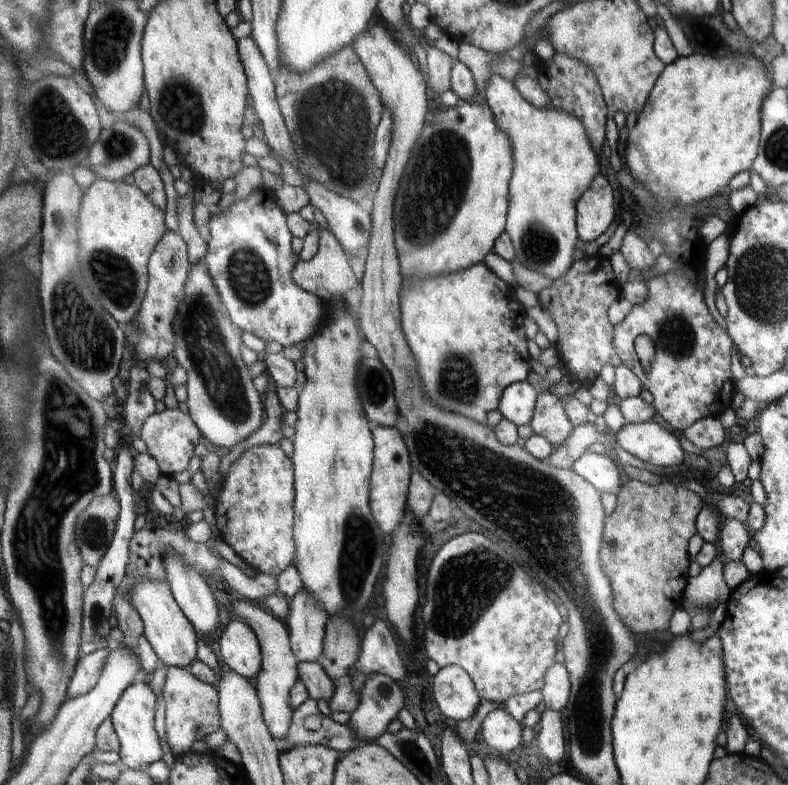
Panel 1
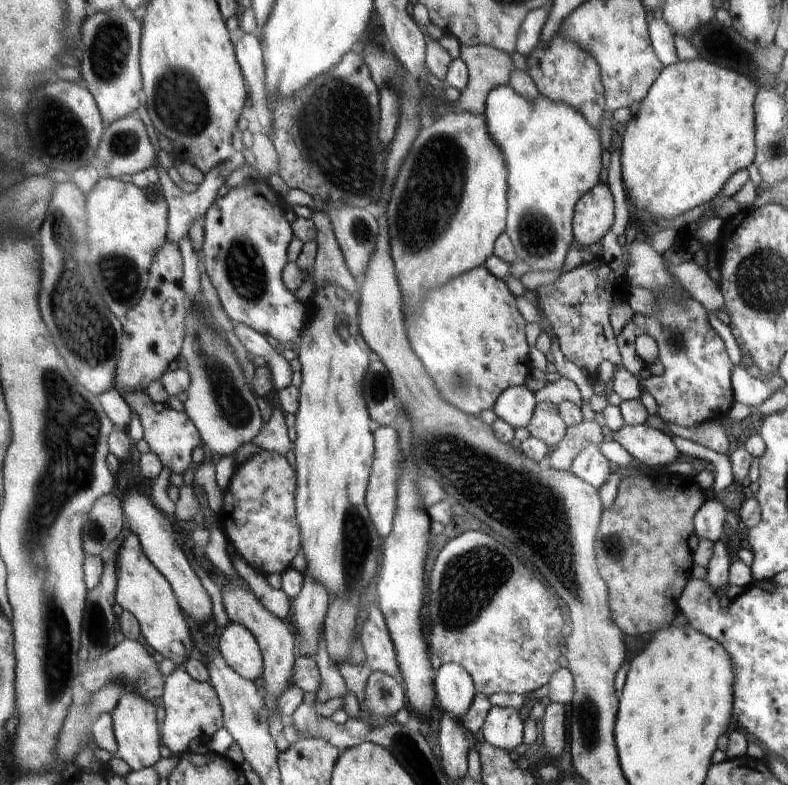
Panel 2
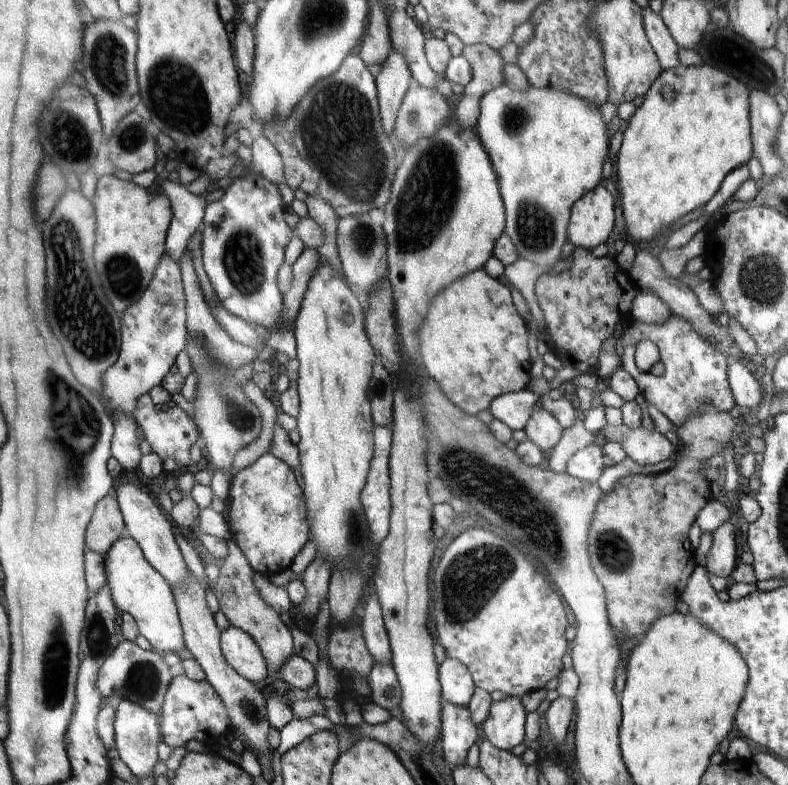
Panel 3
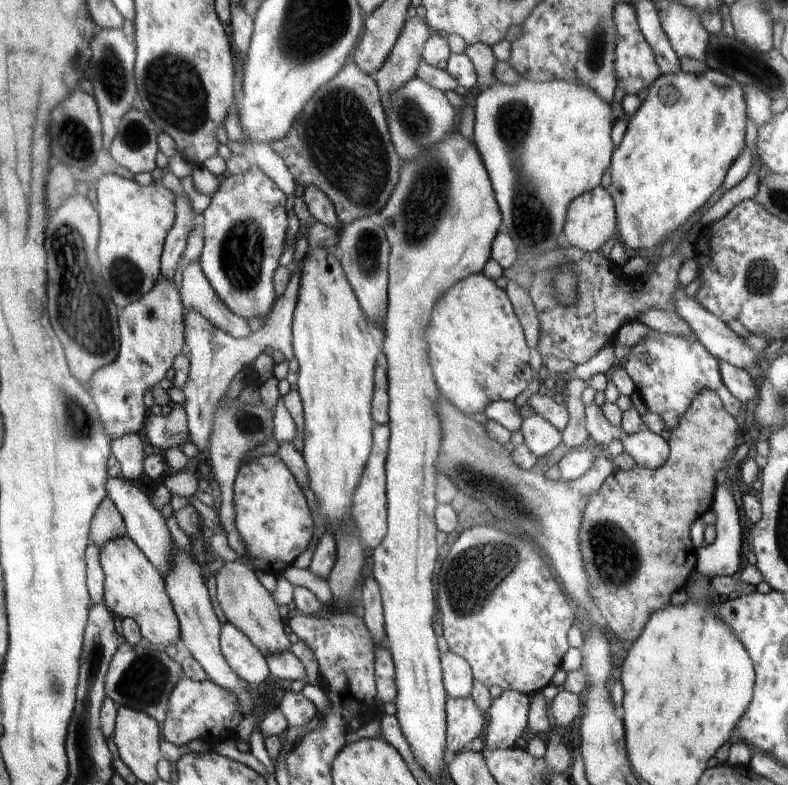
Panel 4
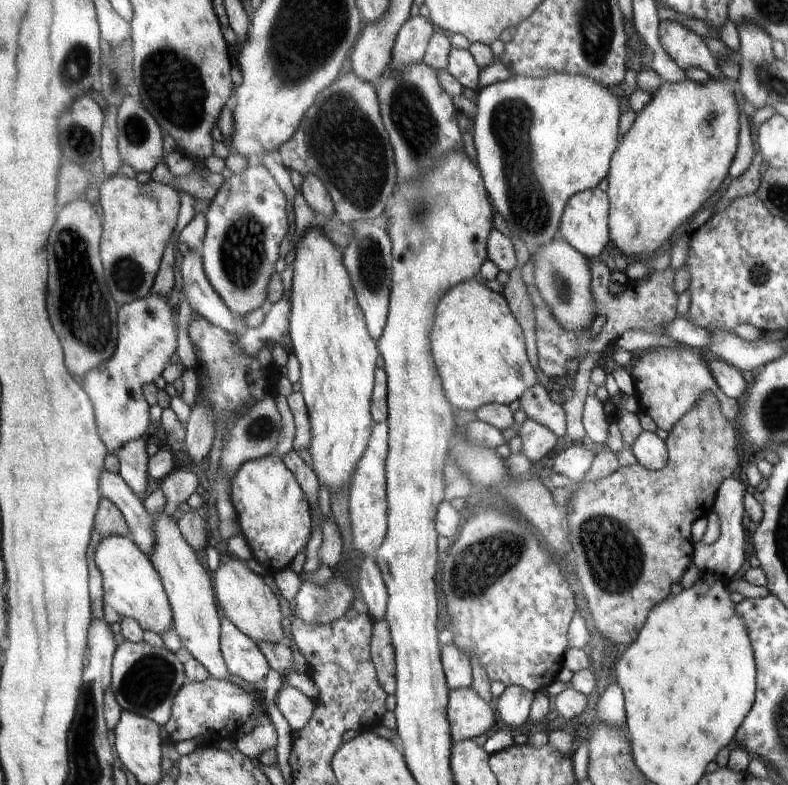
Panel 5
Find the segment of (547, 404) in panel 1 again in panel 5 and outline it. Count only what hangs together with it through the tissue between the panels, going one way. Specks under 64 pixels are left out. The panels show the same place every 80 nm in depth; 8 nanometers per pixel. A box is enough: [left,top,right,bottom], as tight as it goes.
[519,418,558,464]

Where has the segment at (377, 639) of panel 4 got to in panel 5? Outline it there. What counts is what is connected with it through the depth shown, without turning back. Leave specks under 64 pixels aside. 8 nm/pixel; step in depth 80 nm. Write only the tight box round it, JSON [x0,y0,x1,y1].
[358,556,388,622]

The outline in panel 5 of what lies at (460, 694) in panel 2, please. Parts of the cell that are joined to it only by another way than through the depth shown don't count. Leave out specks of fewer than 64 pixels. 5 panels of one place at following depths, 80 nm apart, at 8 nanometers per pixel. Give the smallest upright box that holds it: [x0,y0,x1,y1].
[443,644,474,690]

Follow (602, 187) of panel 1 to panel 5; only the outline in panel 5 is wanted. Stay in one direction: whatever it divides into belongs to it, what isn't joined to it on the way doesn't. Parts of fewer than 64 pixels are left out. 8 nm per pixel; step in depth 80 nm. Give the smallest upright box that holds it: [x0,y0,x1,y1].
[560,188,611,258]

